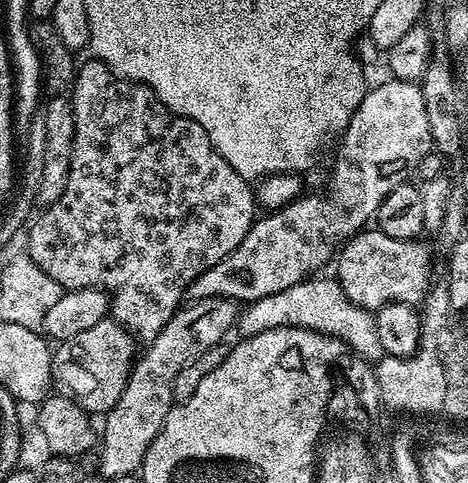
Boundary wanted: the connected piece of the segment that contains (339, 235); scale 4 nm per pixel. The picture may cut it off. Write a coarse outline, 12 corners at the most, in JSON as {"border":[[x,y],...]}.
{"border":[[421,85],[370,88],[325,195],[189,286],[248,305],[316,274],[431,153]]}

